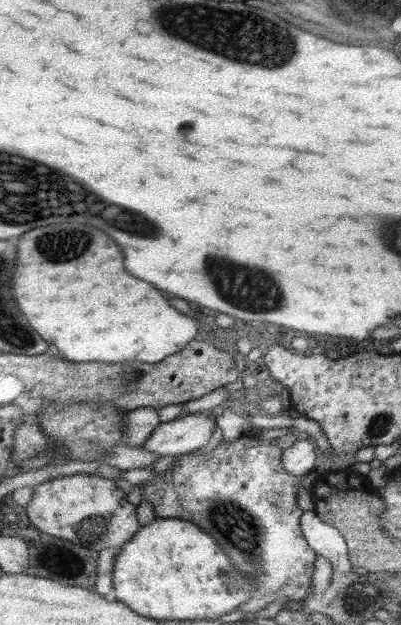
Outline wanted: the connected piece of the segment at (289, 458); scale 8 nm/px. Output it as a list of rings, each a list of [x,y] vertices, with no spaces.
[[[298,434],[290,447],[281,450],[280,461],[286,475],[300,477],[312,472],[319,460],[315,455],[315,446],[306,440],[306,436]]]

